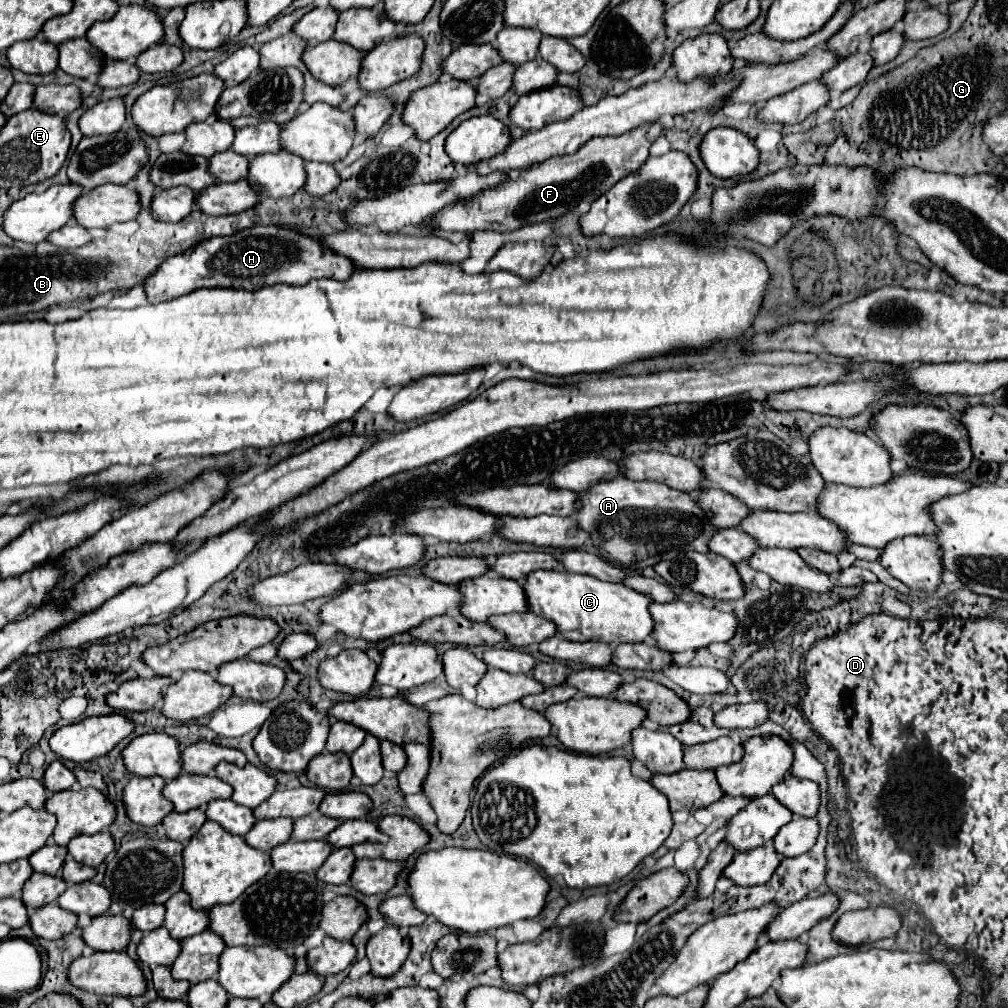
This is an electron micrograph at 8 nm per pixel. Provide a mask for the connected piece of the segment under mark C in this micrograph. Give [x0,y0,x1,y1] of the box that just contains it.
[524,570,654,646]

